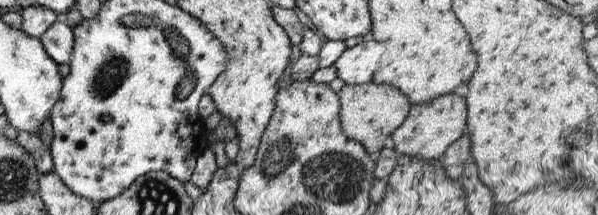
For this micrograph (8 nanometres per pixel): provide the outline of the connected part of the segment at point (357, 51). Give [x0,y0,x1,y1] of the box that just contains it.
[334,38,380,84]

